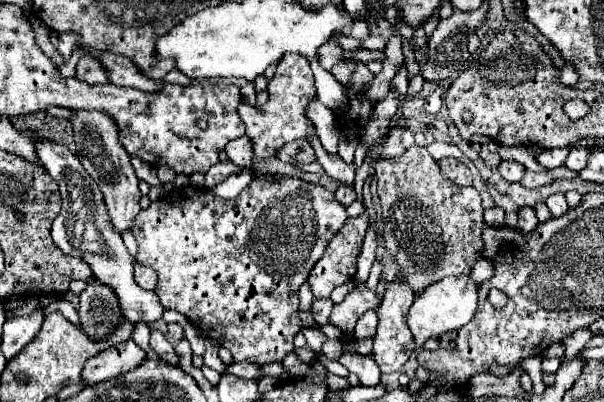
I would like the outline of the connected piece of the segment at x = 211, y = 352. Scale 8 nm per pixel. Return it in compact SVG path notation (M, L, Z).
M206 338L205 347L206 351L203 355L204 365L222 374L225 371L227 365L224 365L224 363L222 363L218 357L219 345Z

